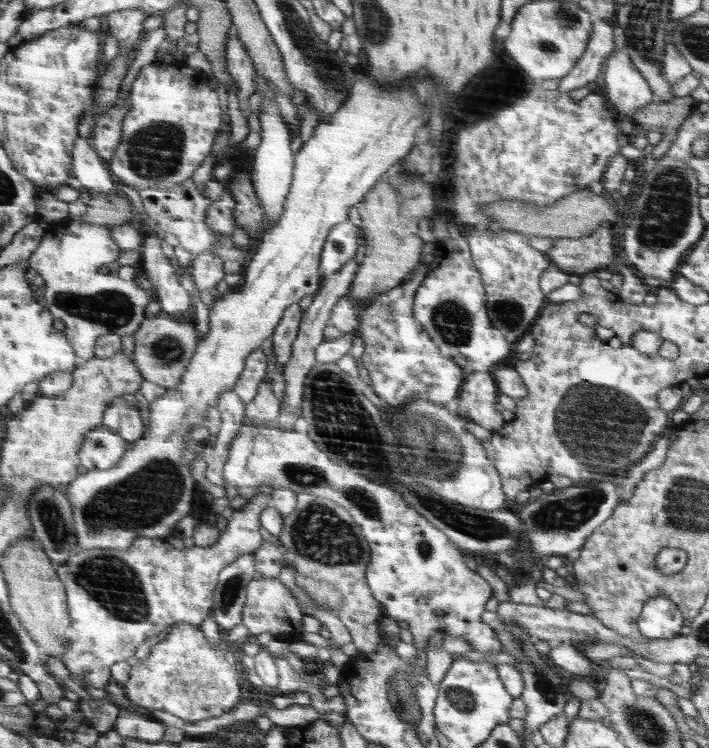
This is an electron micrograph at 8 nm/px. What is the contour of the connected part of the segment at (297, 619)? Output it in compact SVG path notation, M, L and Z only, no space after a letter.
M261 577L254 579L246 587L246 598L242 607L242 624L249 630L250 638L255 638L262 632L269 632L276 639L302 638L302 617L306 612L298 600L292 595L290 588L287 588L278 577Z

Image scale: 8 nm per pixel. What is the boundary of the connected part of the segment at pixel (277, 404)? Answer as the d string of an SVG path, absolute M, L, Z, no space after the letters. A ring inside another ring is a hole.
M264 379L258 385L256 396L245 404L246 424L251 424L252 419L256 423L272 421L281 415L281 401L273 393L273 387L268 385Z

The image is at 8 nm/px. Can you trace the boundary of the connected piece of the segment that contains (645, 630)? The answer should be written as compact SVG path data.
M654 596L644 604L637 622L639 631L647 638L674 638L684 628L678 607L668 596Z

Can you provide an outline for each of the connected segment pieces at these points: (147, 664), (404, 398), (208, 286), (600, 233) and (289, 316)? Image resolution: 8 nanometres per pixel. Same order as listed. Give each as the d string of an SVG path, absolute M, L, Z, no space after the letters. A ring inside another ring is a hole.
M175 624L168 636L152 648L149 657L133 666L132 678L124 684L136 707L146 712L166 710L197 723L216 716L230 715L240 702L238 658L225 638L212 645L201 627Z
M423 262L405 284L398 284L392 291L382 292L364 311L357 312L359 325L354 335L364 340L361 360L372 380L372 390L378 398L396 408L408 404L414 398L434 400L434 404L442 406L450 404L452 408L452 400L458 396L458 388L464 382L460 366L454 364L452 358L440 356L438 346L432 342L422 324L414 319L413 299L429 274L428 267Z
M204 252L198 254L192 266L192 274L199 291L212 291L224 278L224 258L218 252Z
M600 225L588 236L553 239L547 253L560 270L569 274L585 275L604 266L618 264L614 252L614 234L610 226Z
M294 304L284 313L278 328L273 333L272 341L277 362L285 366L291 357L291 348L296 335L298 335L301 322L300 304Z

